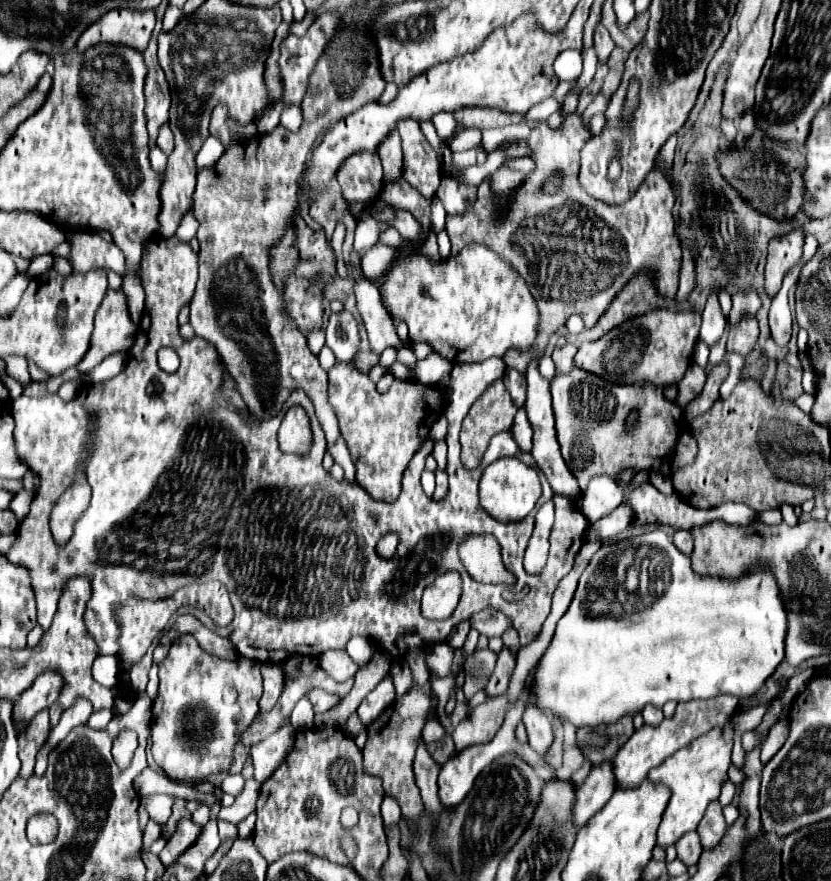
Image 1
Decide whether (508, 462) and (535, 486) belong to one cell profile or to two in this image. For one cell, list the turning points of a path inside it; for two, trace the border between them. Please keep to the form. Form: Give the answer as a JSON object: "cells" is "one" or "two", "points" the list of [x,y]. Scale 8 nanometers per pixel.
{"cells":"one","points":[[521,475]]}

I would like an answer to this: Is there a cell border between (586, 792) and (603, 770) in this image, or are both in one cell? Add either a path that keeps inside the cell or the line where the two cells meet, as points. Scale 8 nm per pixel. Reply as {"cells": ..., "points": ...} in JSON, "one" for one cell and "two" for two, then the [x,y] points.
{"cells":"one","points":[[596,777]]}

